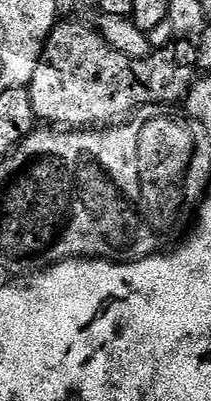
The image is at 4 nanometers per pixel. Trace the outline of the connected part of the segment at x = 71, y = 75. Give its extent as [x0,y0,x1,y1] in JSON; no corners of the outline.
[29,19,192,129]

